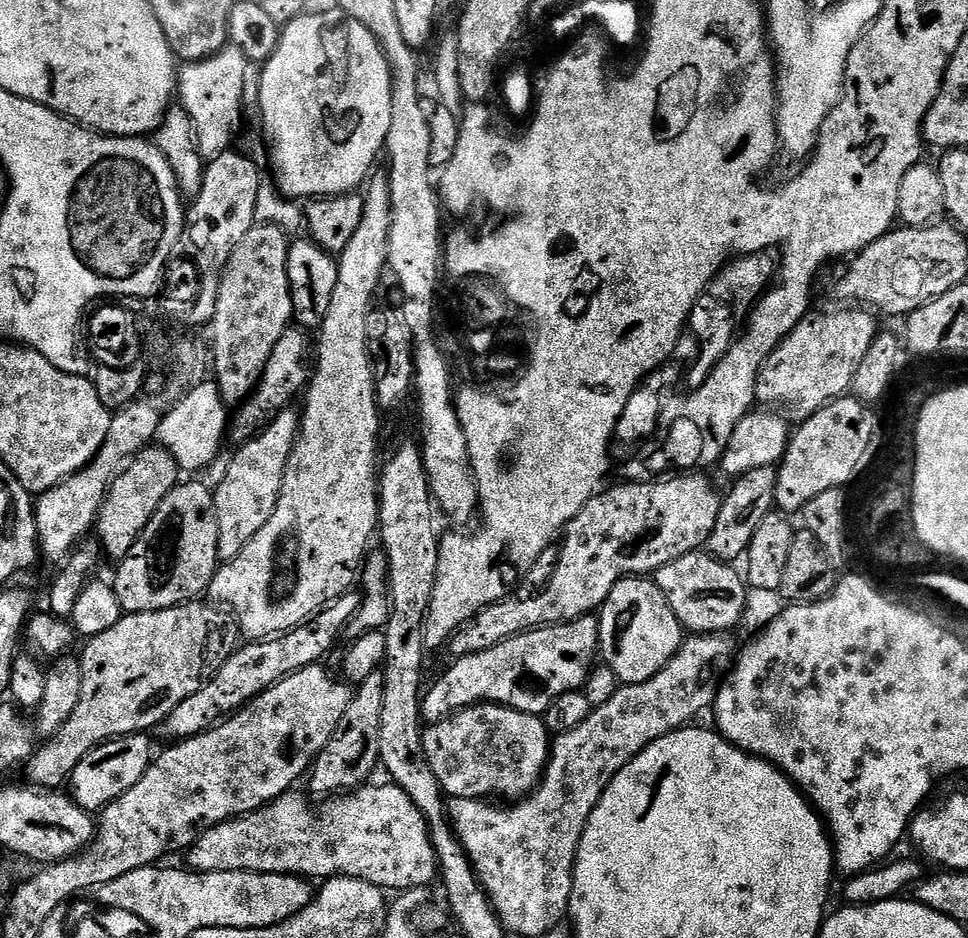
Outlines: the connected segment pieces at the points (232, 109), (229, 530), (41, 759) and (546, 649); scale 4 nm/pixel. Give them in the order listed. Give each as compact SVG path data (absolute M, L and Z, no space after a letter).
M228 44L209 59L183 65L177 73L178 102L190 116L196 145L205 161L220 157L231 147L233 124L239 120L240 110L244 107L244 75L248 64L244 54Z
M289 406L283 412L275 413L263 431L252 439L243 441L237 447L240 449L233 454L220 485L215 485L218 554L221 561L237 558L239 551L274 514L286 462L296 445L296 437L300 435L301 413L297 409L295 412L294 409L295 407Z
M189 602L166 610L121 615L118 626L110 626L110 630L91 637L85 643L88 645L84 653L78 656L82 666L82 694L78 698L78 706L74 706L74 714L66 718L63 726L47 737L29 757L26 763L29 785L44 790L56 790L67 785L74 766L78 766L78 762L82 762L90 750L108 740L144 734L152 730L148 728L155 724L156 727L163 725L164 719L174 710L174 706L178 706L178 702L190 698L190 694L200 688L206 677L213 676L228 661L230 653L238 644L237 629L231 619L228 621L227 611L208 602L200 603L204 602Z
M590 615L564 624L528 629L478 654L453 659L453 664L433 682L432 689L423 693L423 723L437 724L445 716L485 702L543 717L560 695L583 689L594 664L592 659L598 656L599 636L599 619Z

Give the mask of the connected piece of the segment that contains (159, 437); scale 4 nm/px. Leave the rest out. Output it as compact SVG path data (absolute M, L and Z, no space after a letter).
M193 383L177 399L181 400L173 408L169 407L165 411L164 417L160 419L155 439L159 447L164 448L173 456L179 471L184 474L200 472L215 462L216 455L219 454L220 447L224 444L224 436L226 440L226 429L230 424L229 411L215 383L195 384Z

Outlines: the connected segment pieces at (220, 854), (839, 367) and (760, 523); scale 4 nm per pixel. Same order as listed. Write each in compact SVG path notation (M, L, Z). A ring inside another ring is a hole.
M383 782L373 788L361 786L347 794L328 798L317 812L312 812L307 795L299 796L296 790L289 790L283 796L265 804L258 812L247 816L233 816L214 825L193 842L187 849L187 867L201 874L206 872L277 872L283 876L301 878L331 878L352 876L365 880L381 890L420 890L438 876L436 851L432 849L432 839L428 833L428 823L414 802L396 784Z
M856 306L843 310L845 312L805 316L786 339L765 355L760 366L760 379L756 381L754 400L757 405L779 410L789 421L803 422L851 389L854 374L858 374L858 366L862 358L866 358L866 350L870 350L878 335L877 317L871 311Z
M758 466L758 470L750 470L746 474L735 477L731 481L732 489L723 493L718 522L714 522L714 530L710 530L710 538L706 545L708 555L715 556L725 562L736 562L736 559L747 553L750 542L759 528L765 527L767 518L774 512L776 503L776 468Z

